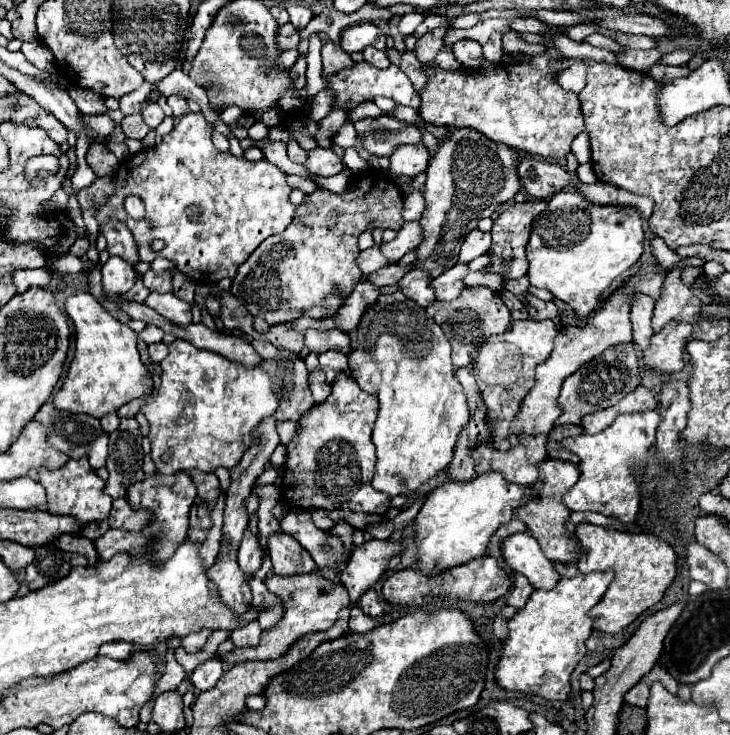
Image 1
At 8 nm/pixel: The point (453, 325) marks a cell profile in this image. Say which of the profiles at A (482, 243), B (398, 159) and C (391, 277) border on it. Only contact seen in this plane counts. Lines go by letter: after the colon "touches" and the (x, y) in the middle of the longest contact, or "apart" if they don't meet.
A: apart
B: apart
C: apart

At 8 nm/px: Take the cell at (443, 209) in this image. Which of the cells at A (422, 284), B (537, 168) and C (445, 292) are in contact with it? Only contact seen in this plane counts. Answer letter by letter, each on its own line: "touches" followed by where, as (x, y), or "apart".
A: touches (427, 270)
B: touches (517, 174)
C: touches (446, 270)

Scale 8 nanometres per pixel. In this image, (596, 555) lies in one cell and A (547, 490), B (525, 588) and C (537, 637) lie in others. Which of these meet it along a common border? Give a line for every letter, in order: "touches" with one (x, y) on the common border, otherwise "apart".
A: touches (580, 548)
B: apart
C: touches (603, 593)

